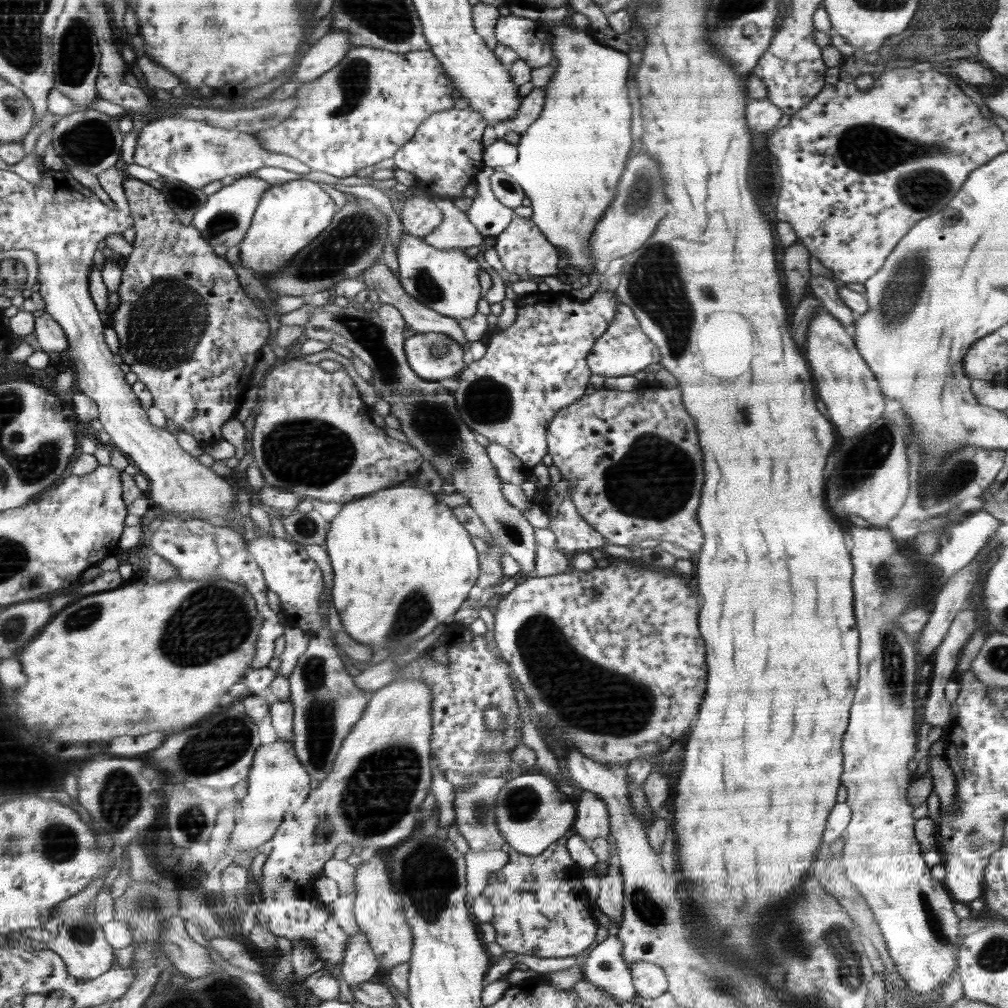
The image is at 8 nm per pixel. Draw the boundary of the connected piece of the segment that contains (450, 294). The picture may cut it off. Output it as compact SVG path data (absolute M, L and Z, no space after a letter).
M339 183L333 186L344 194L352 194L358 199L368 199L388 218L388 236L392 244L398 244L397 258L400 276L397 279L412 298L456 320L470 318L477 313L480 305L480 284L478 284L480 266L476 264L476 260L470 260L468 256L464 256L464 248L440 250L428 245L419 236L403 233L400 216L393 210L391 199L372 184L346 186Z

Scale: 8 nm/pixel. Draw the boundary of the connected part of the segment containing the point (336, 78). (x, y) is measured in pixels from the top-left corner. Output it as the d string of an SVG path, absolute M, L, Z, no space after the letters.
M371 46L352 47L328 73L298 88L294 94L298 108L290 117L268 130L260 130L254 136L265 150L287 154L307 164L311 170L346 178L355 175L360 168L392 158L414 138L419 126L431 114L442 113L454 106L452 94L454 83L430 49L402 54Z

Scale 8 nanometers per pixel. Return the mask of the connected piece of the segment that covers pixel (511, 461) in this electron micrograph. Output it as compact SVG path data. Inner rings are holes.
M489 443L486 446L489 451L489 458L497 469L501 482L521 485L525 478L531 474L530 467L527 467L511 450L498 443Z

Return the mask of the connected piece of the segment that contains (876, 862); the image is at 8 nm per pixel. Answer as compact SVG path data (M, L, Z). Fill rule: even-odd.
M850 522L848 526L848 533L850 533L850 539L848 540L851 546L852 552L852 564L854 564L854 578L852 578L852 588L854 588L854 614L856 614L856 626L861 631L861 679L862 683L858 683L856 688L856 696L854 696L854 704L850 707L850 722L848 722L848 730L846 730L846 778L842 778L842 782L846 782L846 788L848 788L848 800L846 804L850 804L852 808L852 822L850 826L846 828L846 836L843 844L843 851L841 861L843 862L844 872L847 879L855 887L857 891L864 896L865 901L871 908L876 922L880 927L883 939L885 940L890 958L894 963L897 973L905 980L905 983L918 995L931 994L935 988L942 988L944 984L947 984L952 977L956 975L957 970L957 953L960 950L961 942L966 935L965 930L960 928L960 919L954 912L954 902L952 898L948 896L948 892L944 890L944 886L940 884L940 881L932 878L930 874L930 868L928 868L926 860L922 856L922 850L917 842L917 838L914 838L914 816L912 816L912 804L906 800L906 790L912 782L912 776L908 772L909 764L914 758L914 744L916 744L916 732L914 732L914 684L916 684L916 652L914 648L908 644L908 638L906 633L898 627L898 618L904 614L904 610L908 608L908 604L922 592L922 586L920 588L908 588L912 586L912 582L918 582L918 572L916 568L920 570L922 566L916 562L916 558L910 556L910 552L906 548L900 548L900 546L906 546L894 539L891 531L885 525L869 524L866 527L858 526Z

